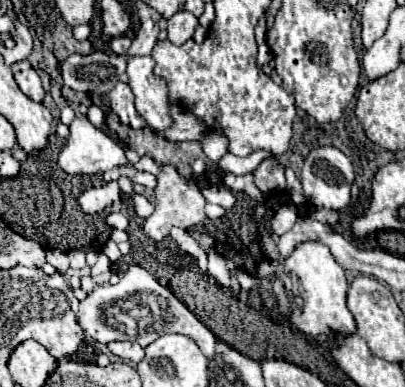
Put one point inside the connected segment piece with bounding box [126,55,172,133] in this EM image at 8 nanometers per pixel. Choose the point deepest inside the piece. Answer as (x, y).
(150, 92)

